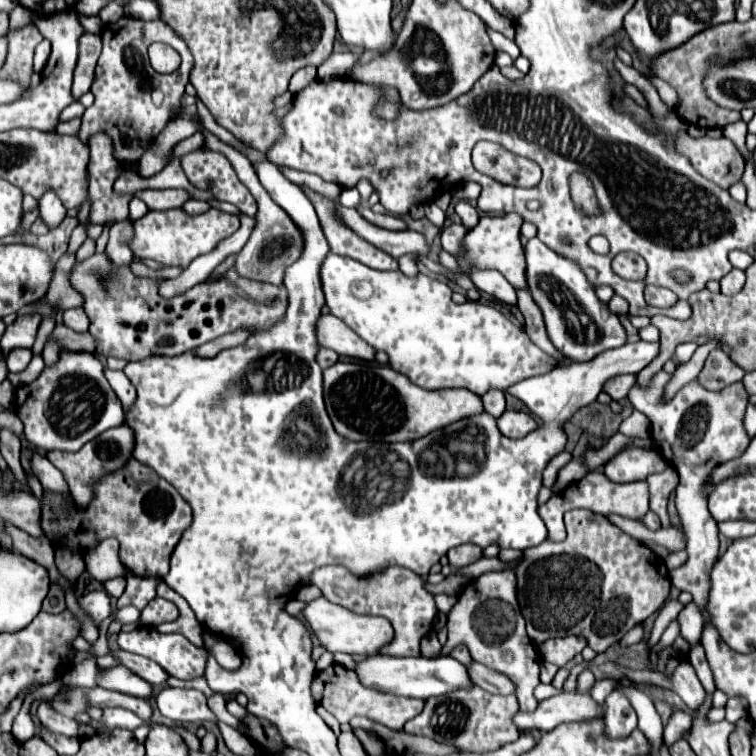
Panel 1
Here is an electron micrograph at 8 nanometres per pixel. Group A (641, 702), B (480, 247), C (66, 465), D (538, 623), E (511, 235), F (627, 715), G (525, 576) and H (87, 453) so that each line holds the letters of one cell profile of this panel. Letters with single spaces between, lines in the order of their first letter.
A
B E
C H
D G
F

